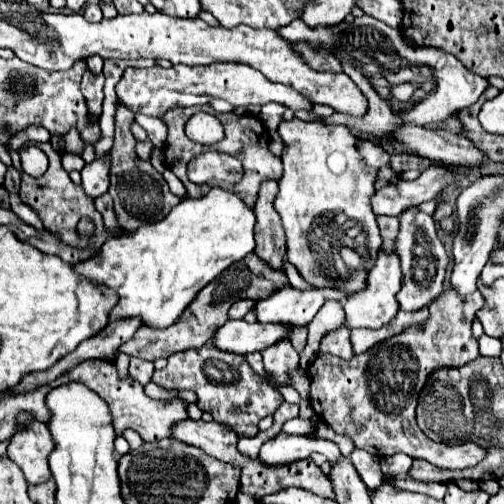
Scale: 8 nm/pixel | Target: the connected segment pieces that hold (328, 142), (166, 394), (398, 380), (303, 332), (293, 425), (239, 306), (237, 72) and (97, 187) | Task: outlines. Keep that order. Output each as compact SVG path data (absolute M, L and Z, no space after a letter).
M281 121L279 135L283 139L283 177L279 181L279 193L275 199L275 211L281 215L285 237L287 237L287 260L293 264L301 277L313 287L335 287L353 295L355 291L363 291L367 287L367 277L361 271L351 271L347 279L335 277L335 265L331 265L331 253L323 247L323 243L353 243L355 233L367 234L367 250L370 258L376 260L378 250L382 245L382 238L375 213L371 211L371 195L375 195L375 179L381 167L391 165L391 153L385 151L381 145L373 143L371 139L355 137L345 125L325 125L319 121Z
M149 382L147 385L144 386L144 392L146 395L155 400L163 401L170 400L178 395L177 390L167 391L166 389L159 387L159 385L153 382Z
M453 287L445 289L445 293L441 293L435 303L429 307L431 311L431 319L423 325L423 329L407 329L401 335L391 337L389 341L383 341L379 345L375 345L373 349L355 355L351 361L345 361L337 355L331 353L323 353L319 355L311 365L309 365L311 407L317 415L321 415L321 419L331 425L331 429L339 435L347 435L353 439L355 447L359 449L367 449L373 455L393 455L393 453L407 453L411 457L421 457L427 459L433 465L439 465L441 469L467 469L473 467L475 463L485 459L485 451L483 447L479 447L477 443L459 443L459 445L447 445L441 441L433 441L427 439L423 435L423 431L417 427L415 421L415 405L417 405L417 397L419 391L425 385L425 379L431 371L435 371L437 367L461 367L477 357L481 357L479 353L479 343L471 333L471 323L475 313L483 307L483 295L473 293L467 297L461 297Z
M306 327L295 328L291 332L291 343L298 353L300 353L306 345L307 334L308 331Z
M313 415L311 421L303 421L303 419L295 417L295 419L291 419L291 421L287 421L287 423L283 425L281 433L289 433L289 435L305 435L305 433L309 433L309 431L315 429L317 421L319 421L317 415Z
M241 299L241 301L233 303L233 307L229 309L229 319L243 319L253 309L255 303L257 301L253 301L253 299Z
M215 63L215 65L199 65L199 67L173 65L169 69L163 69L159 65L151 69L127 67L117 87L117 99L121 105L131 109L133 113L143 113L151 117L163 117L171 107L205 105L215 97L225 99L231 105L259 105L261 107L269 101L279 101L293 111L311 109L311 101L307 101L295 89L287 85L271 83L253 67L239 65L239 63Z
M111 155L99 157L87 163L81 171L83 189L89 197L99 197L109 189L109 173L111 173Z

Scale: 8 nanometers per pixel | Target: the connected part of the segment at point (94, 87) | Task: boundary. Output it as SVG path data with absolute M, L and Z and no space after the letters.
M89 69L83 73L83 81L81 81L81 93L85 95L87 99L87 105L89 105L89 111L91 115L101 115L101 103L103 103L103 83L105 83L105 77L103 73L95 75L91 73Z

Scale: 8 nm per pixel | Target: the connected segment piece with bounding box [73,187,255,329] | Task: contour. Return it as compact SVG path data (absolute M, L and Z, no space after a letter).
M215 187L201 199L189 197L183 199L159 223L151 223L139 227L139 231L109 239L105 247L99 251L99 255L83 263L75 263L73 271L85 279L91 279L95 285L105 285L119 293L119 301L109 315L109 323L139 317L143 327L165 329L171 327L171 323L175 323L179 315L183 315L183 311L191 305L195 295L207 283L211 283L221 271L225 271L231 263L243 259L253 249L255 249L255 213L239 199L239 195Z

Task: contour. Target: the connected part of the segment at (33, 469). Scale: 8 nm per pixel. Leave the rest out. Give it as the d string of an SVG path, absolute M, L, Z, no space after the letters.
M19 413L17 425L21 429L15 431L9 439L7 455L23 471L31 485L45 483L51 479L47 455L53 449L53 439L49 435L49 429L31 413Z

